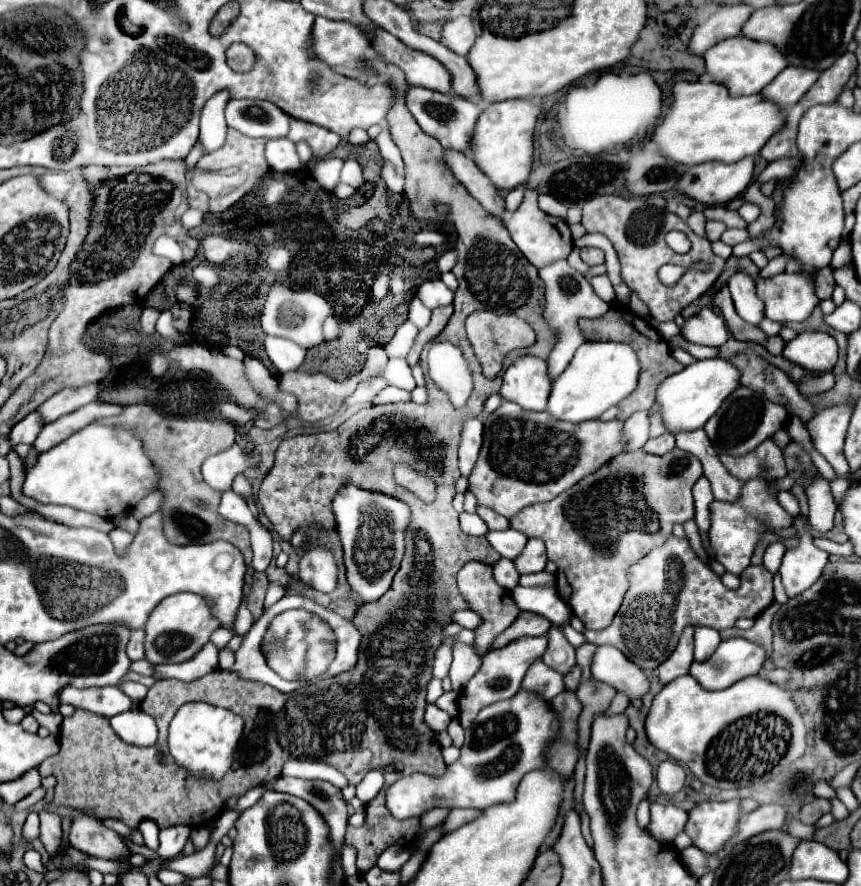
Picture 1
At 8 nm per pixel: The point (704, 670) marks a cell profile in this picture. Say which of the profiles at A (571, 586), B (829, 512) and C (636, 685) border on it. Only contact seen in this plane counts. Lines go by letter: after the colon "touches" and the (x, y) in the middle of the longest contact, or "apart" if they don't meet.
A: apart
B: apart
C: apart

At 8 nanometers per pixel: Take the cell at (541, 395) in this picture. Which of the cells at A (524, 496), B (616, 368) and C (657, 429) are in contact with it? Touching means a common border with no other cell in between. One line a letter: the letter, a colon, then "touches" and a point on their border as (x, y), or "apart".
A: touches (522, 407)
B: touches (549, 395)
C: apart

